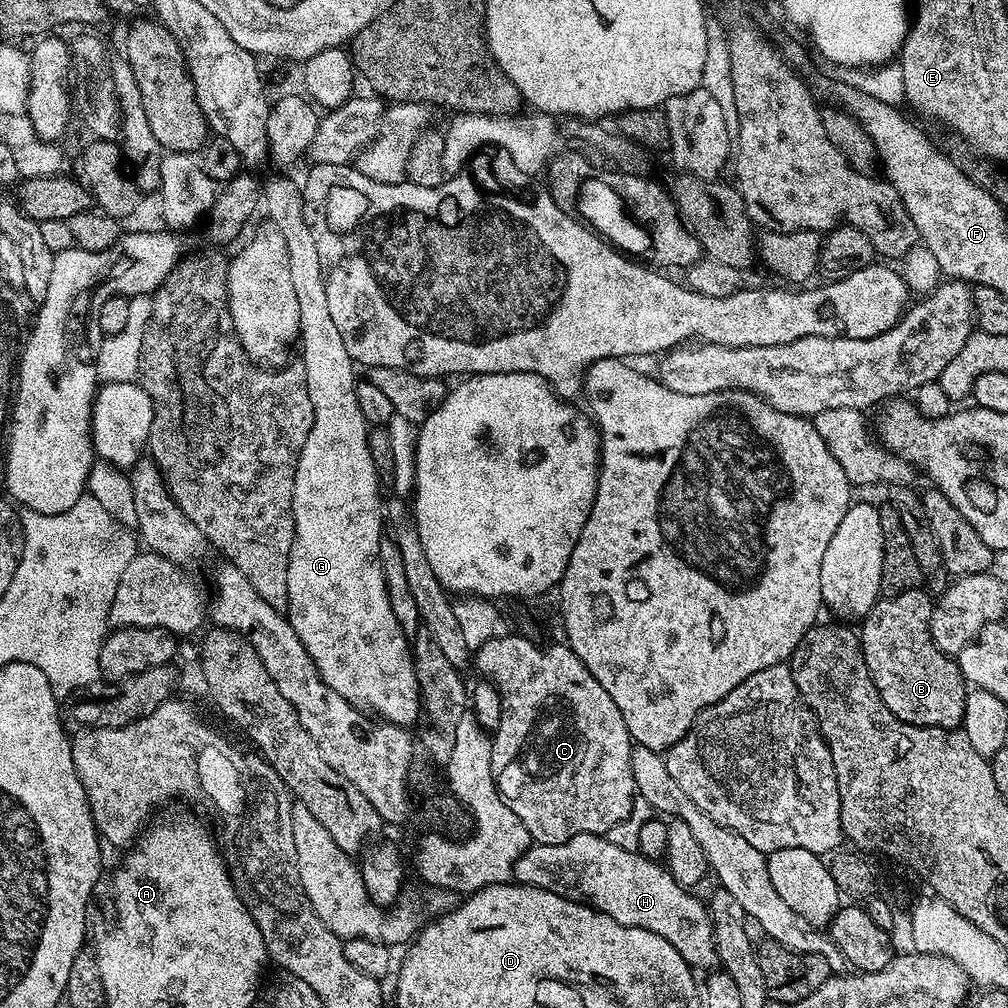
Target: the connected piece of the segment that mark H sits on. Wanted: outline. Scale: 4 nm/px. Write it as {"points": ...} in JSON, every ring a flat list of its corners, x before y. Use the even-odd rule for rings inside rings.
{"points":[[578,834,561,844,533,843,515,860,512,875,517,884,538,886,567,900,587,902,622,926,645,928,658,934,658,938,666,938,693,969,717,967,707,903,674,882,667,867,648,860,637,851,614,846,607,835]]}

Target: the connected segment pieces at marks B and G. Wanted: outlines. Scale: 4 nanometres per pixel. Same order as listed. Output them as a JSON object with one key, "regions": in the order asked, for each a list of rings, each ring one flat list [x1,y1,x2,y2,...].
{"regions":[[[923,587,906,590,897,596,880,598,858,628,860,649,866,662,866,670,880,691,882,702,886,702,886,710,900,720,915,722,925,728,959,729,963,725,964,703,969,689,964,676,960,673,959,663,953,657,947,656,938,646,934,646,930,634,930,618,934,607,933,597,924,593]],[[280,176,269,184,265,183,262,188,262,212,263,208,265,214,272,219,269,220,271,227,276,228,286,242,290,258,290,278,294,281,294,294,298,294,300,307,298,344,304,347,302,384,310,390,310,402,314,406,312,429,306,442,300,447,294,474,294,542,286,570,286,615,290,626,294,626,294,634,298,634,302,646,306,646,306,654,310,654,316,673,320,675,322,682,326,682,326,686,330,686,330,690,342,694,346,702,350,702,355,708,367,710,381,721,412,726,422,716,420,687,416,666,412,663,410,640,409,637,404,637,407,636,406,629,398,622,398,618,394,618,380,561,380,541,386,528,382,495,380,496,382,481,376,472,374,458,370,458,370,425,362,410,358,410,358,368,342,342,342,334,338,334,334,318,330,318,322,258,318,258,318,245,314,243,314,234,310,234,310,226,304,217,301,185,297,181,295,184,288,176]]]}

